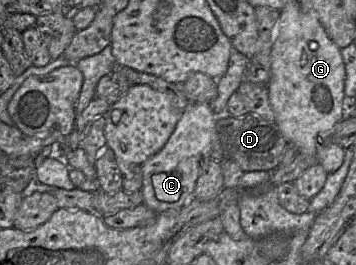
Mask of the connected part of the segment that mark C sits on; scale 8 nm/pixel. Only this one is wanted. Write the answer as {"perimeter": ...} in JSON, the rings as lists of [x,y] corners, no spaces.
{"perimeter":[[[190,102],[163,148],[142,164],[143,204],[156,213],[181,209],[193,197],[204,162],[211,158],[213,134],[217,121],[209,103]]]}

